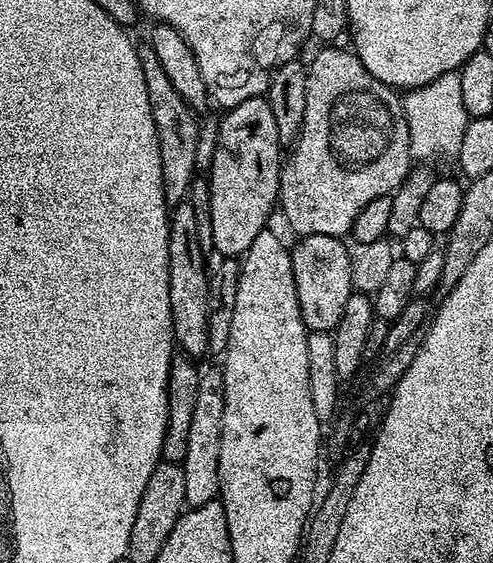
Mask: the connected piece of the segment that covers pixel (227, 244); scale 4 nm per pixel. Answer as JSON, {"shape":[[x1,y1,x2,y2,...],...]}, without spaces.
{"shape":[[265,97,253,98,252,100,244,100,244,104,236,104,229,107,225,111,226,114,220,118,218,122,218,139,216,140,216,152,214,159,208,171,208,179,211,192,211,208,212,208,212,244,214,250,222,256,242,256,245,255,246,249,252,244,252,240,256,240,256,236,260,236,262,230,267,229,270,213,275,213,276,203,278,202,278,175,280,173,280,157,278,158,278,149,280,143,278,133,276,132,276,120,272,117,272,108,266,103]]}

